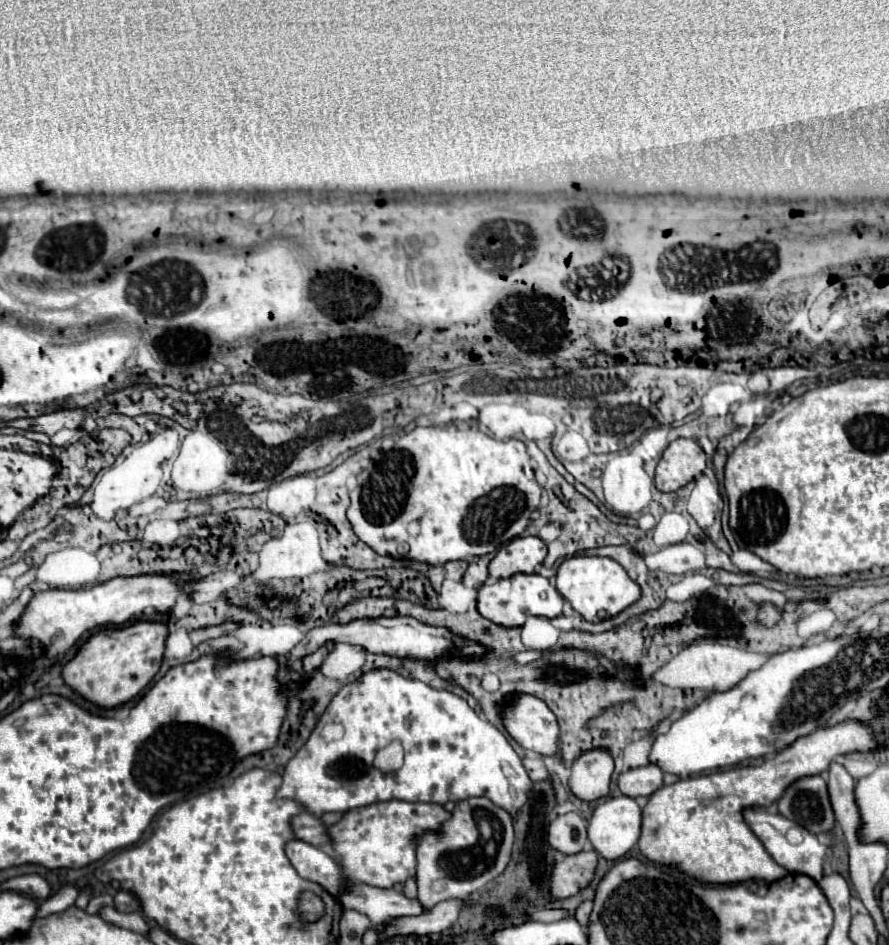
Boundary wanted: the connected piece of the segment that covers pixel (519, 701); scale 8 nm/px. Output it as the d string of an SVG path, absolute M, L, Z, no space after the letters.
M507 697L499 703L501 721L507 733L523 747L541 755L553 755L559 739L557 719L539 697Z

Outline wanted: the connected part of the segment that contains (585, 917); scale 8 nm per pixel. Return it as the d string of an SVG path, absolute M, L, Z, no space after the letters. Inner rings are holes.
M583 901L577 911L575 911L575 919L587 929L587 923L589 923L589 913L591 913L591 907L593 907L593 901Z

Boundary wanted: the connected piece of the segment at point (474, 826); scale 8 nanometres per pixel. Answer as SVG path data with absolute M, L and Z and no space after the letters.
M485 797L459 801L453 817L443 823L441 831L429 831L417 837L417 887L423 909L435 907L447 899L467 899L483 885L503 873L511 859L513 819Z

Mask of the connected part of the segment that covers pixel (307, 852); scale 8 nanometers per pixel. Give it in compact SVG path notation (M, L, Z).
M299 839L289 841L285 851L301 877L323 885L335 897L339 895L343 887L343 877L341 877L341 867L337 861L333 861L327 853L323 853L315 845L309 845Z

